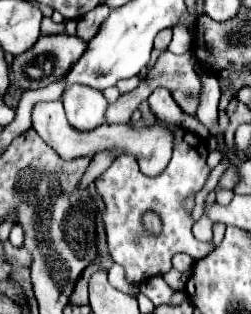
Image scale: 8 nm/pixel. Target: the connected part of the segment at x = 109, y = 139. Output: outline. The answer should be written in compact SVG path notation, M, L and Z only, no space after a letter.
M61 101L35 103L31 119L33 119L33 129L39 133L39 137L43 141L47 141L47 145L53 147L63 159L77 159L77 157L93 155L93 153L99 153L105 149L117 151L119 155L131 153L137 157L141 173L151 175L151 177L159 175L171 159L173 139L171 139L171 133L167 131L167 127L153 125L153 127L143 127L143 129L135 131L135 129L131 129L131 125L101 125L101 127L95 127L91 131L79 131L79 129L71 127L71 123L67 121Z

